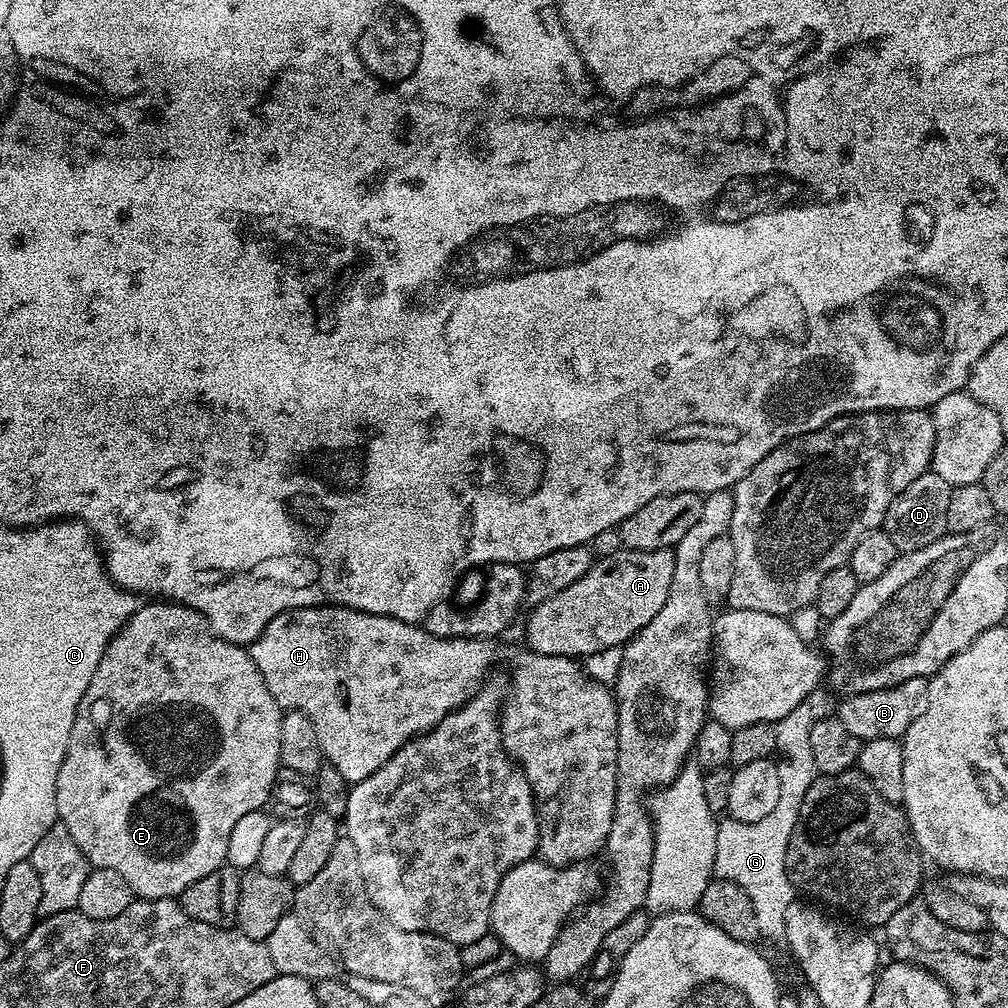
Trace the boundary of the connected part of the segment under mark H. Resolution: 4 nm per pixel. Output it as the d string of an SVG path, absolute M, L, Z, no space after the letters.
M321 606L319 608L295 608L278 614L268 623L266 630L262 630L260 637L250 645L248 653L254 666L258 666L258 674L262 674L262 682L266 682L266 690L274 694L274 702L278 702L281 710L299 710L302 714L306 714L306 718L310 718L314 726L314 734L318 734L320 753L323 754L325 761L332 764L334 770L338 770L338 774L342 774L342 778L348 780L349 785L353 785L370 778L370 774L374 774L374 770L382 767L406 741L438 726L442 718L446 718L454 709L461 708L471 698L485 677L489 675L488 667L496 660L496 648L492 644L495 643L488 638L479 640L434 638L429 632L425 632L423 627L407 624L389 616L366 614L353 608Z

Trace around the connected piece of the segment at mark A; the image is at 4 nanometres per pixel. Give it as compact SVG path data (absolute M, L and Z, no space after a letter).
M659 548L645 552L621 550L597 558L590 570L578 578L578 582L566 586L566 590L558 590L558 594L546 598L546 602L535 605L529 611L532 613L528 616L527 647L543 656L587 658L627 644L651 622L654 614L658 614L658 610L662 610L662 605L666 603L666 594L670 594L670 582L674 582L675 557L673 549Z

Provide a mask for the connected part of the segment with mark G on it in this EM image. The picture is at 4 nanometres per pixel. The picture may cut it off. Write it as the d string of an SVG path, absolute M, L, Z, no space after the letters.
M808 702L800 704L775 724L776 764L781 794L774 812L756 823L738 822L727 817L719 823L717 830L713 875L720 880L732 881L746 890L754 902L754 914L758 914L758 922L765 933L783 933L786 906L796 899L795 888L786 871L786 850L800 820L806 792L819 775L810 747L810 732L816 719L816 713L810 705Z

